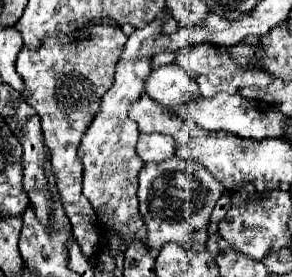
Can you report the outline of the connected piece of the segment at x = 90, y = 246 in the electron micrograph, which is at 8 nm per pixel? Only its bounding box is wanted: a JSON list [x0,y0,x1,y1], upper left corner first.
[17,25,127,258]

